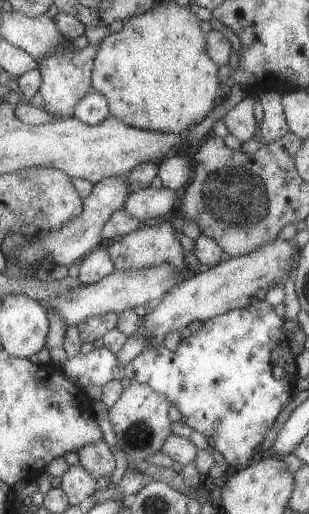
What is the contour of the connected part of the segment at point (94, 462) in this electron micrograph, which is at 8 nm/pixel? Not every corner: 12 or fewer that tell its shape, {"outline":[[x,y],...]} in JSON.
{"outline":[[103,439],[82,446],[79,465],[95,480],[114,469],[112,450]]}

